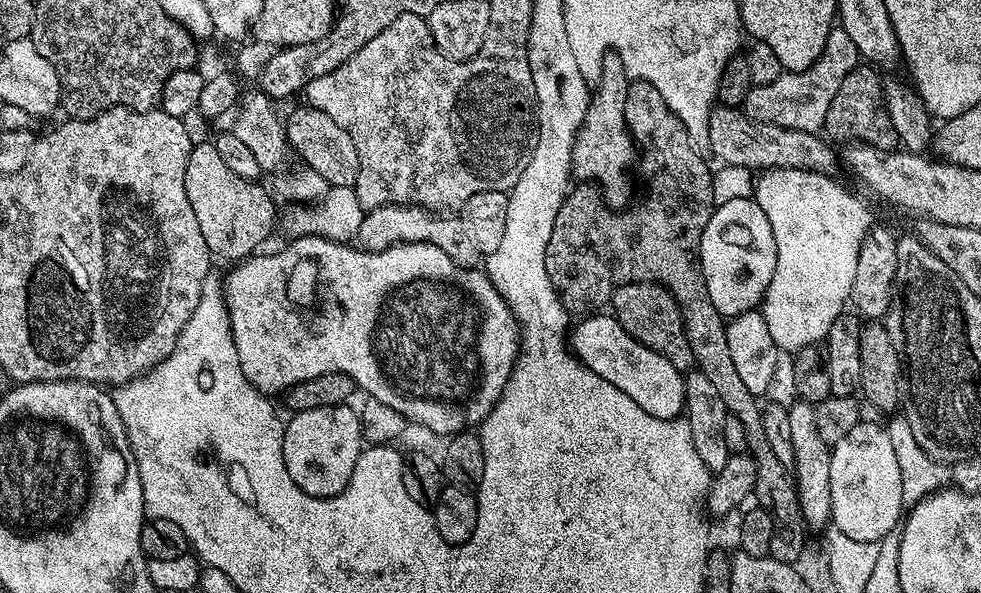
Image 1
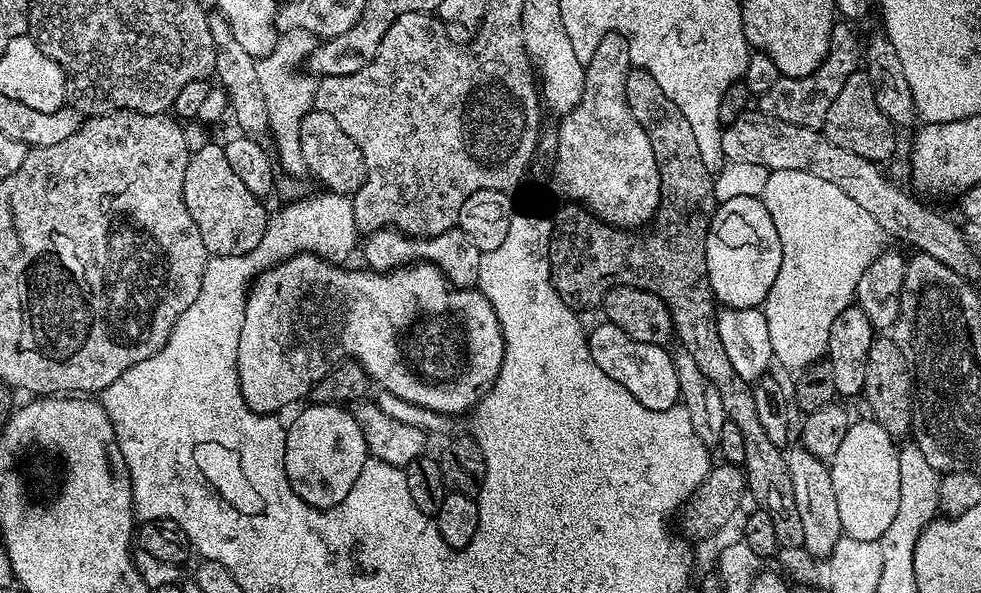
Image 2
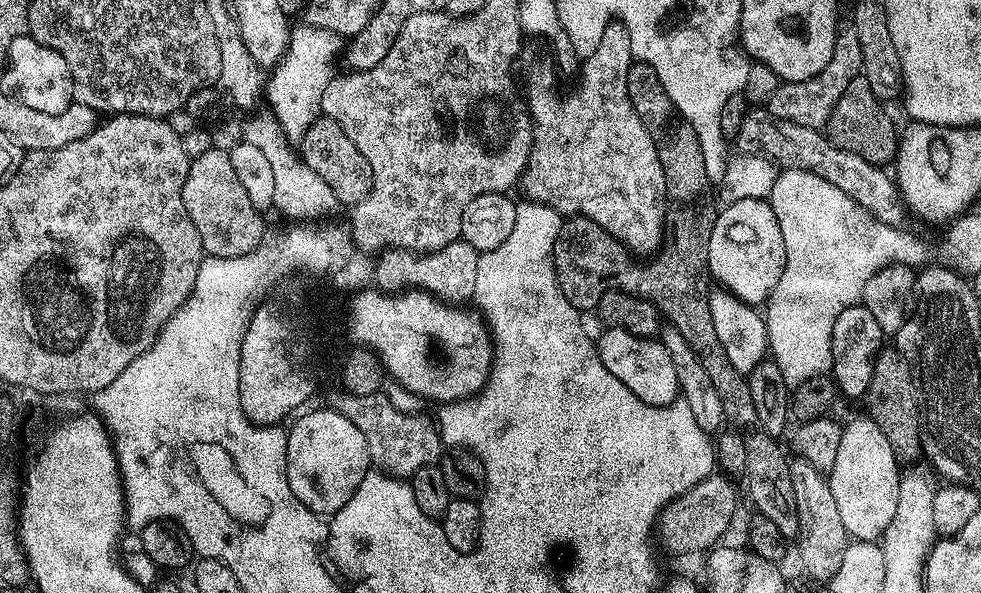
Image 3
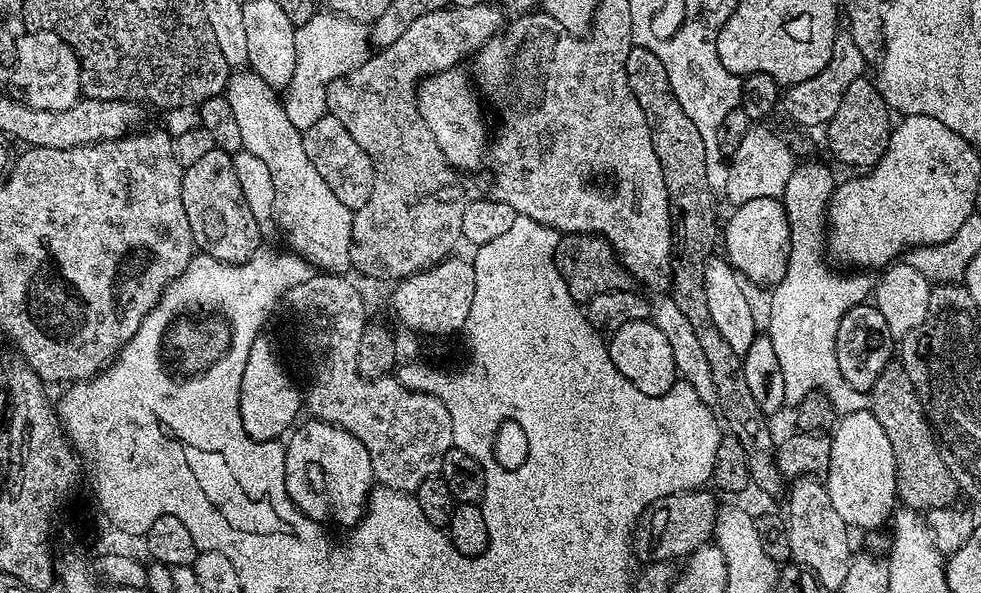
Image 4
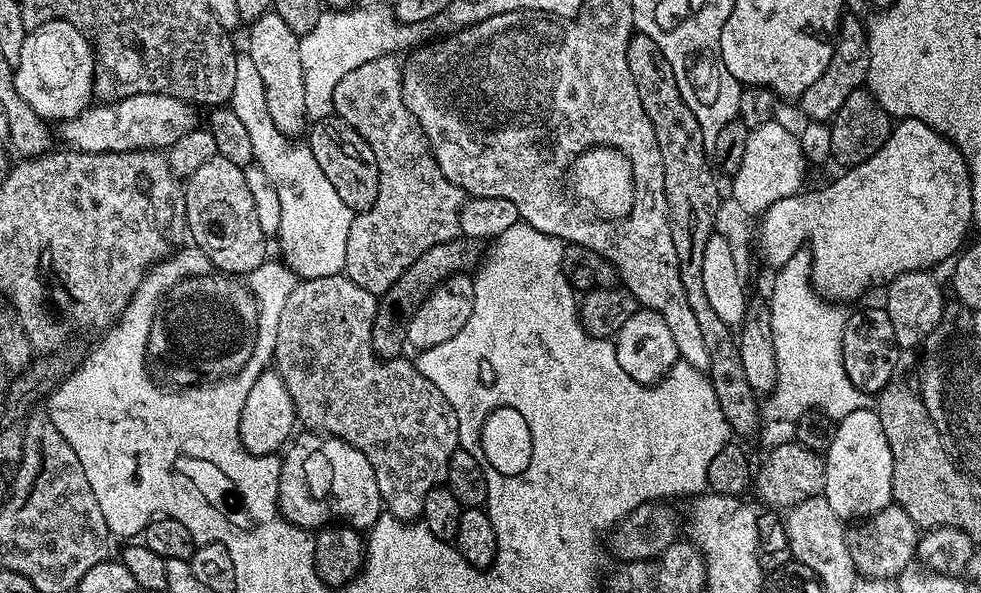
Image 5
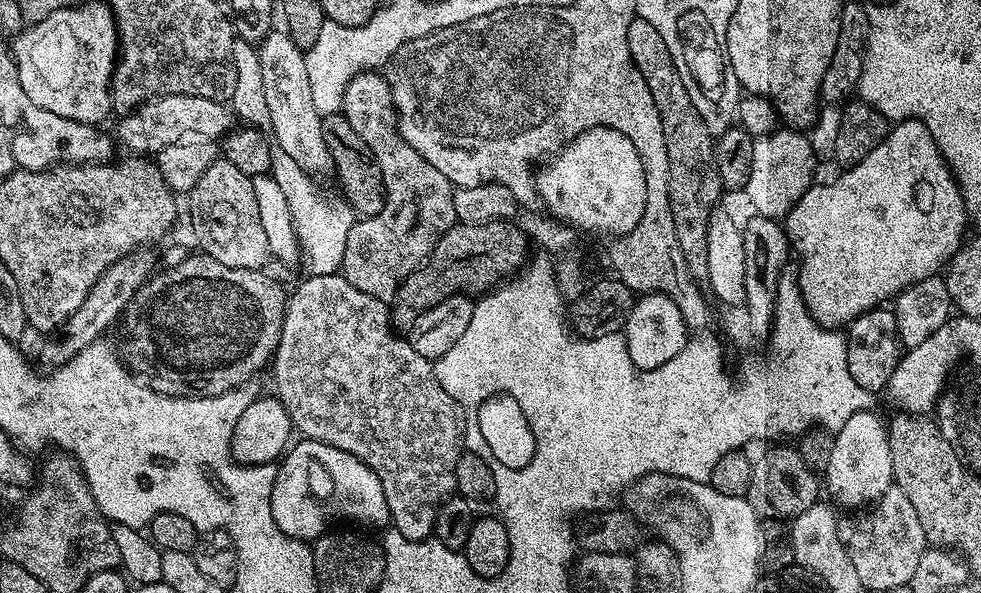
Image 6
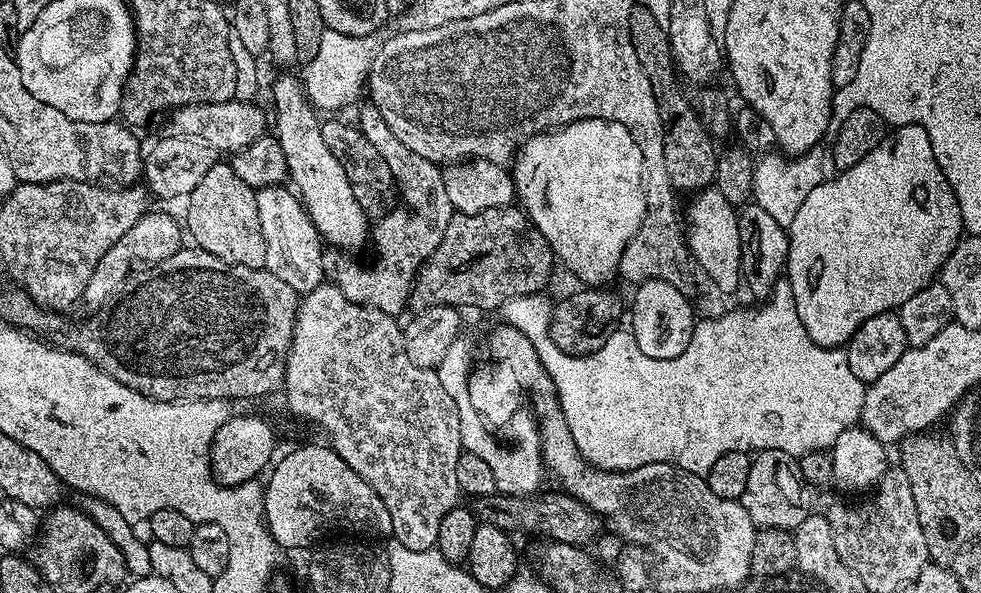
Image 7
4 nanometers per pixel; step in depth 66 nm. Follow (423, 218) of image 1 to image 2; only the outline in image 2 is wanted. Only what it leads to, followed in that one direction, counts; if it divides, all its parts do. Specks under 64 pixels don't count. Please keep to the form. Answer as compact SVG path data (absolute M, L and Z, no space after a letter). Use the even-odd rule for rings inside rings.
M459 227L427 238L413 238L396 231L395 228L383 228L381 232L371 233L363 241L362 252L363 248L364 260L368 263L365 265L369 269L391 270L411 265L413 262L427 262L439 269L449 284L457 289L472 290L476 288L478 266L480 265L482 253L478 250L478 246L474 246L474 242L470 242L470 238L466 233L460 231Z

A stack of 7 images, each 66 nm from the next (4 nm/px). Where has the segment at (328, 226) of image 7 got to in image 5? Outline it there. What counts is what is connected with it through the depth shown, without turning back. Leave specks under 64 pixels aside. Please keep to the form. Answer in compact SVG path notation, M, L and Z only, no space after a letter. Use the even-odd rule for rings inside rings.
M271 10L259 16L257 20L251 21L248 32L248 46L246 52L254 60L255 69L259 71L259 77L262 78L262 84L266 90L266 103L270 110L270 116L274 120L274 125L278 126L278 130L289 138L299 137L300 132L303 133L306 128L306 91L303 82L302 61L299 54L299 44L301 37L294 34L294 30L290 30L290 26L286 26L286 22L282 22L282 18Z

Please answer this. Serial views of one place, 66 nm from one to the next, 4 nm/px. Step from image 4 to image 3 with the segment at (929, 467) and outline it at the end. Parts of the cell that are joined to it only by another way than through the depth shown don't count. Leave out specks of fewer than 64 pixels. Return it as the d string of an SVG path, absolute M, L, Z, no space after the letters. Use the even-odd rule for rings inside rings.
M895 346L881 348L874 362L874 378L870 378L870 386L866 403L867 415L886 434L886 442L894 450L897 461L921 459L922 445L920 434L922 431L922 417L917 393L913 388L914 377L912 367L906 362L904 353Z

